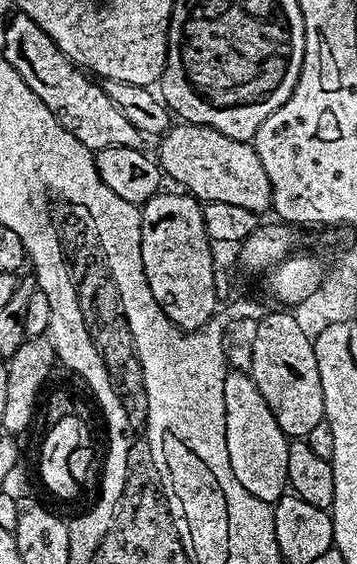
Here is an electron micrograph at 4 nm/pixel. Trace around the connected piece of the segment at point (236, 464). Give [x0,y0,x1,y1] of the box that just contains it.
[225,370,288,501]

